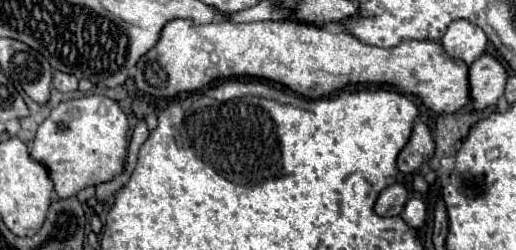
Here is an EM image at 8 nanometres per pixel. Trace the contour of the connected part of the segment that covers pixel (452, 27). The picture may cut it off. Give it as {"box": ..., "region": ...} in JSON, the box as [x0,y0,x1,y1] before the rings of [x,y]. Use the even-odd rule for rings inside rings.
{"box":[440,19,488,65],"region":[[[458,19],[448,25],[448,31],[440,43],[450,57],[462,59],[466,65],[470,65],[486,51],[488,41],[480,27],[472,25],[470,21]]]}

